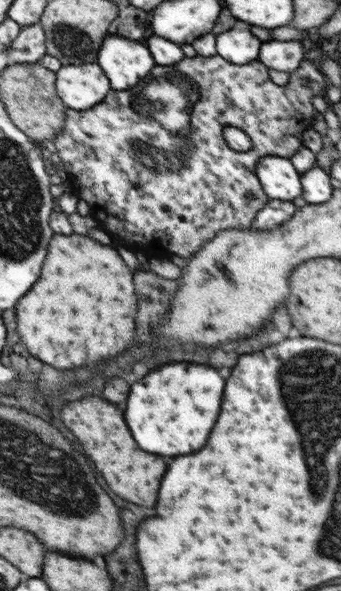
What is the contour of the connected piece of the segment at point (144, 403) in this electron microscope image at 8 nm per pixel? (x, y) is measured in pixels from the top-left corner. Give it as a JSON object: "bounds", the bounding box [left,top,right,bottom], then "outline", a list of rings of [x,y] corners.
{"bounds":[125,363,225,455],"outline":[[[175,363],[165,365],[131,387],[125,421],[141,449],[153,455],[187,455],[201,449],[217,421],[225,379],[211,367]]]}

